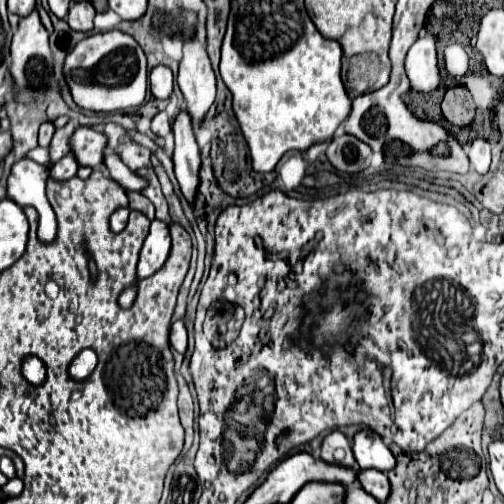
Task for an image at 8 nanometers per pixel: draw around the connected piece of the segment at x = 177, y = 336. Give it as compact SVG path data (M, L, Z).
M175 321L171 325L169 343L171 343L171 349L175 349L177 353L185 353L185 349L187 349L187 329L185 329L183 321Z

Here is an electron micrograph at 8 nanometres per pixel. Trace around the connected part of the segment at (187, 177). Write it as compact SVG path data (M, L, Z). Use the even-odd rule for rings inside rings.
M185 111L179 113L177 121L173 123L173 133L175 133L175 153L173 153L175 177L179 181L183 197L193 207L197 197L197 187L199 187L201 157L199 157L199 147L193 135L193 125Z

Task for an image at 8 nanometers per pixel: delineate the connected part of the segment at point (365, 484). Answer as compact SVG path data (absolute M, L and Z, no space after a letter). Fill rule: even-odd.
M361 469L357 471L357 481L361 481L361 487L377 501L385 503L385 497L389 497L389 479L385 473L377 469Z

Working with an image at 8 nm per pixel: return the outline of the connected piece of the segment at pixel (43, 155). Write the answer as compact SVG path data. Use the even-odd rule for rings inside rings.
M38 146L27 154L27 158L34 160L35 162L45 166L48 169L52 167L49 161L48 148Z

